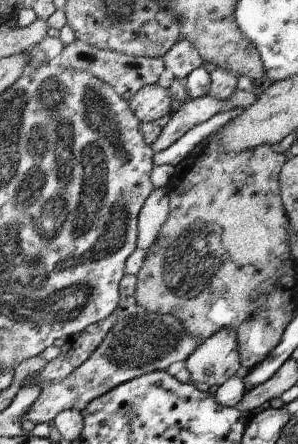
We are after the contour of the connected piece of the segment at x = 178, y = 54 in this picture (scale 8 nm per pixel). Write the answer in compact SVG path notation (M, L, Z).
M179 39L163 58L165 69L168 69L173 77L180 81L184 81L191 71L205 65L202 53L188 40Z

